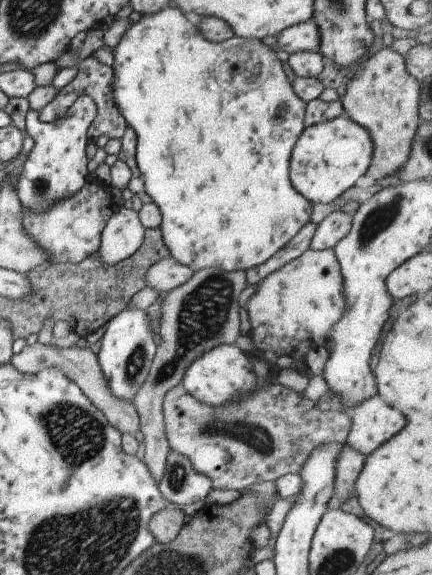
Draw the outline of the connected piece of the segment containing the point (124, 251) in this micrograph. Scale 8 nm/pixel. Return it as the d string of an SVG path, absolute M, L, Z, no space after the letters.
M119 207L110 217L101 233L99 259L112 266L128 259L142 245L145 227L139 222L138 212Z

